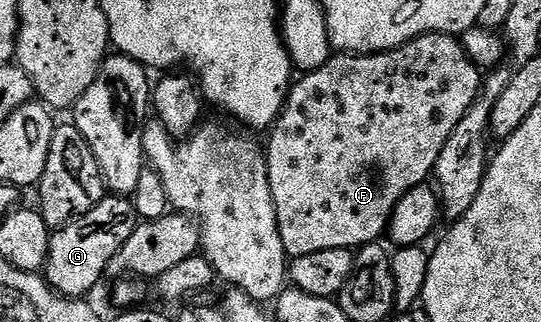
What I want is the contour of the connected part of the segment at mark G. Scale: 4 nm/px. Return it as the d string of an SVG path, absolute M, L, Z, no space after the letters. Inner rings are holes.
M105 196L90 212L73 222L67 222L53 233L48 249L46 281L57 294L65 298L83 299L99 284L105 281L110 260L134 236L142 219L136 213L136 205L128 196Z

